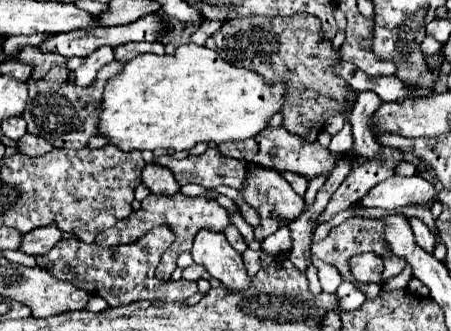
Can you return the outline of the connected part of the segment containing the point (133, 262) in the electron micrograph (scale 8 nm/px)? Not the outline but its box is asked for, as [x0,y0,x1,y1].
[36,227,196,307]

